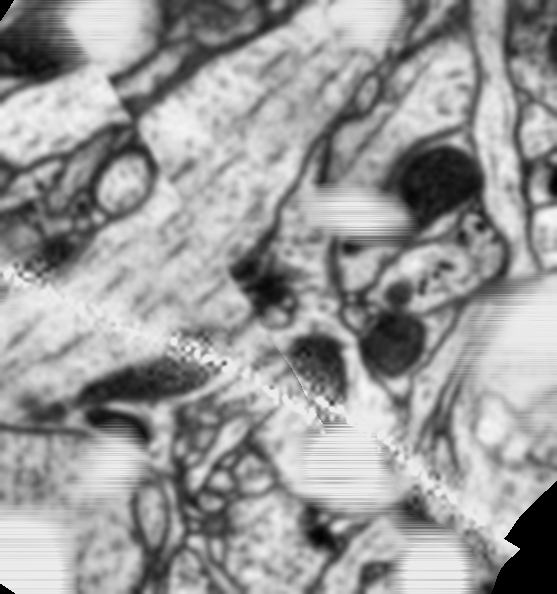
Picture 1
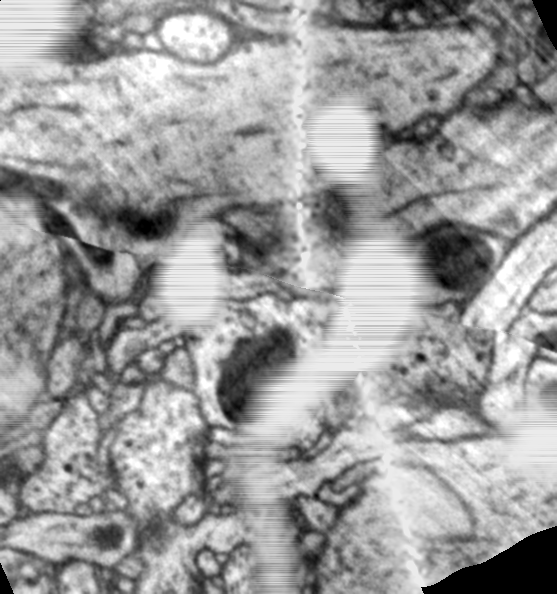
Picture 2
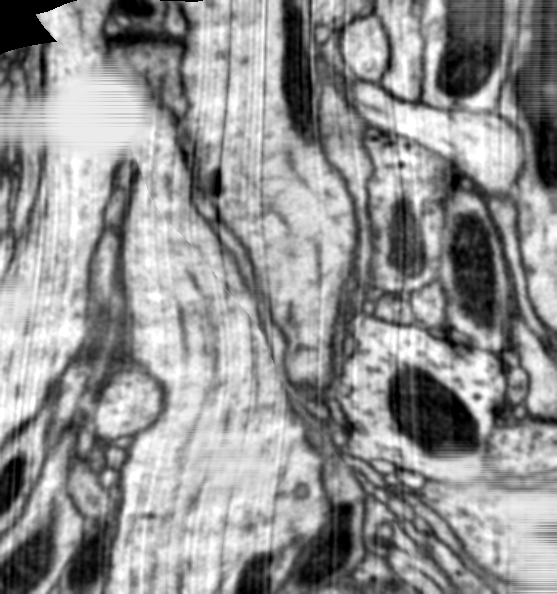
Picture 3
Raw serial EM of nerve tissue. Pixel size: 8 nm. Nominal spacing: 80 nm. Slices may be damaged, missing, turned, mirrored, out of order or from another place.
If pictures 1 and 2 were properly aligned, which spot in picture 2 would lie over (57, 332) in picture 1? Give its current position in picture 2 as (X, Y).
(38, 108)

